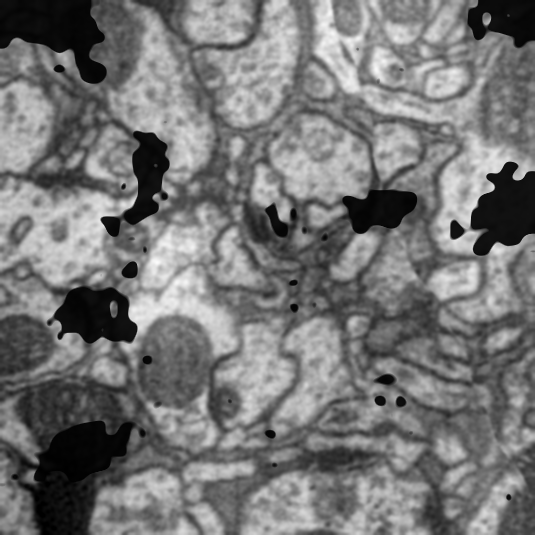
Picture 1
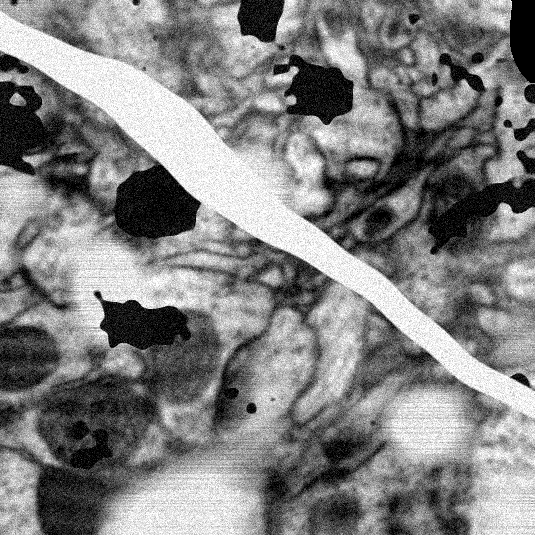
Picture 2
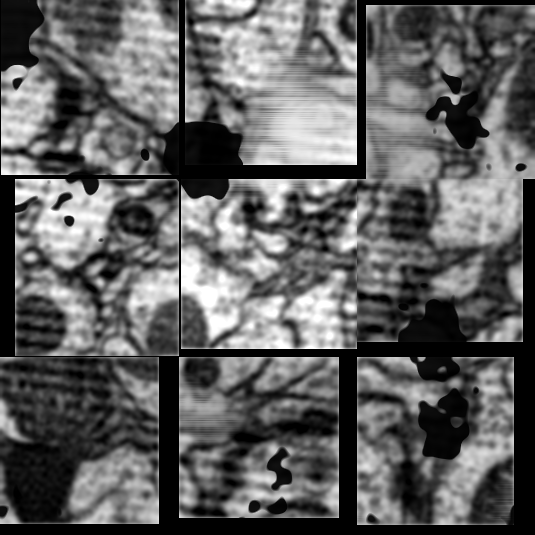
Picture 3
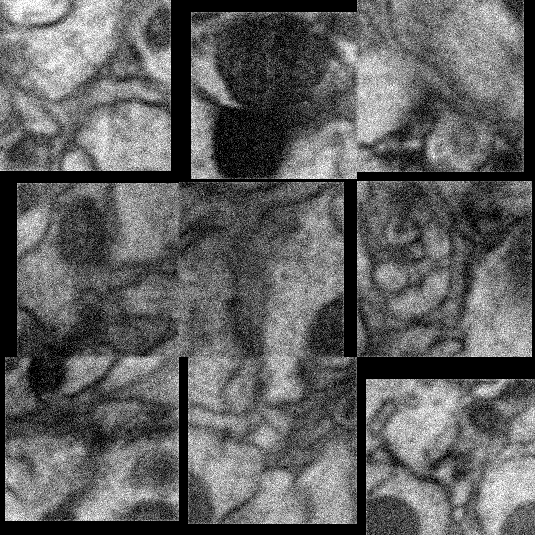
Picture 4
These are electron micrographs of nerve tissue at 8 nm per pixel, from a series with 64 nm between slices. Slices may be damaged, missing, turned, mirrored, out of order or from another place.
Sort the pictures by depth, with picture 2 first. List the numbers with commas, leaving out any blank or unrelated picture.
2, 4, 3, 1

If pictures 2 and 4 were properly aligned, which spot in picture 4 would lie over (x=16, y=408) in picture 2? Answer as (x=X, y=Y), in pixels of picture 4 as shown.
(x=199, y=43)

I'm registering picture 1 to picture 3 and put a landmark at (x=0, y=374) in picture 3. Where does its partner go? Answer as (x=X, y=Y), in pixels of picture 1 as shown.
(x=26, y=400)

